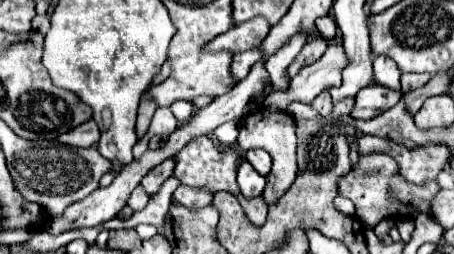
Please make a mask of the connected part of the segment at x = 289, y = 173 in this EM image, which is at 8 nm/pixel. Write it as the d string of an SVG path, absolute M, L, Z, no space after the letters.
M260 108L260 112L254 112L246 118L242 118L240 134L238 134L238 146L242 150L262 148L272 156L272 170L266 176L266 188L264 188L264 202L268 206L274 206L286 190L292 186L296 178L296 122L288 112L268 112L266 108Z

